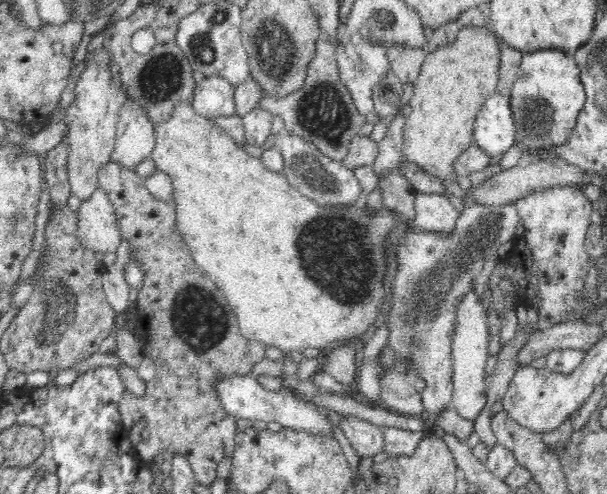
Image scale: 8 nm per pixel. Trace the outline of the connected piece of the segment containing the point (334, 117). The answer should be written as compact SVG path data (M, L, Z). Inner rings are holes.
M324 37L315 42L311 62L307 66L307 78L301 91L295 90L279 98L262 97L258 106L281 116L285 124L284 131L304 138L316 146L320 155L341 163L344 163L349 152L351 140L359 134L359 130L366 123L365 115L357 110L351 94L341 82L335 45Z

